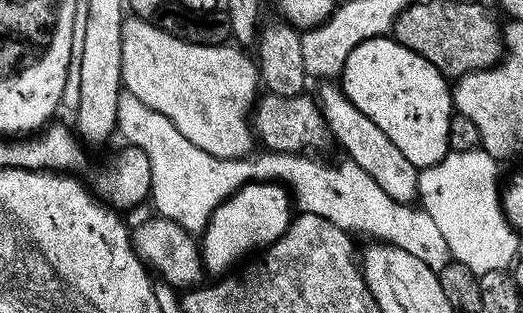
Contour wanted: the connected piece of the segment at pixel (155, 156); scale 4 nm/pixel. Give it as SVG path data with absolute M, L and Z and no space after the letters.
M123 89L120 99L117 101L116 128L118 134L123 134L127 138L126 142L131 147L143 151L145 157L149 157L151 166L151 194L150 202L155 202L155 207L160 216L177 225L184 227L186 231L192 233L202 232L203 228L211 219L219 206L235 191L242 191L243 185L247 182L278 182L288 185L292 193L292 202L300 214L325 217L331 224L337 225L343 231L357 235L369 235L368 238L378 242L391 243L395 247L405 249L415 257L420 258L429 268L438 271L445 267L451 260L448 253L448 242L442 236L438 226L434 224L433 217L429 217L427 211L421 207L416 207L408 203L399 203L393 197L389 197L385 190L378 185L377 181L363 171L359 165L350 159L343 160L334 168L329 164L313 158L313 155L299 152L297 154L281 153L280 151L268 151L266 149L256 150L254 153L242 159L222 159L213 157L213 153L205 153L205 149L197 149L165 113L157 113L145 101L133 97L133 93Z

